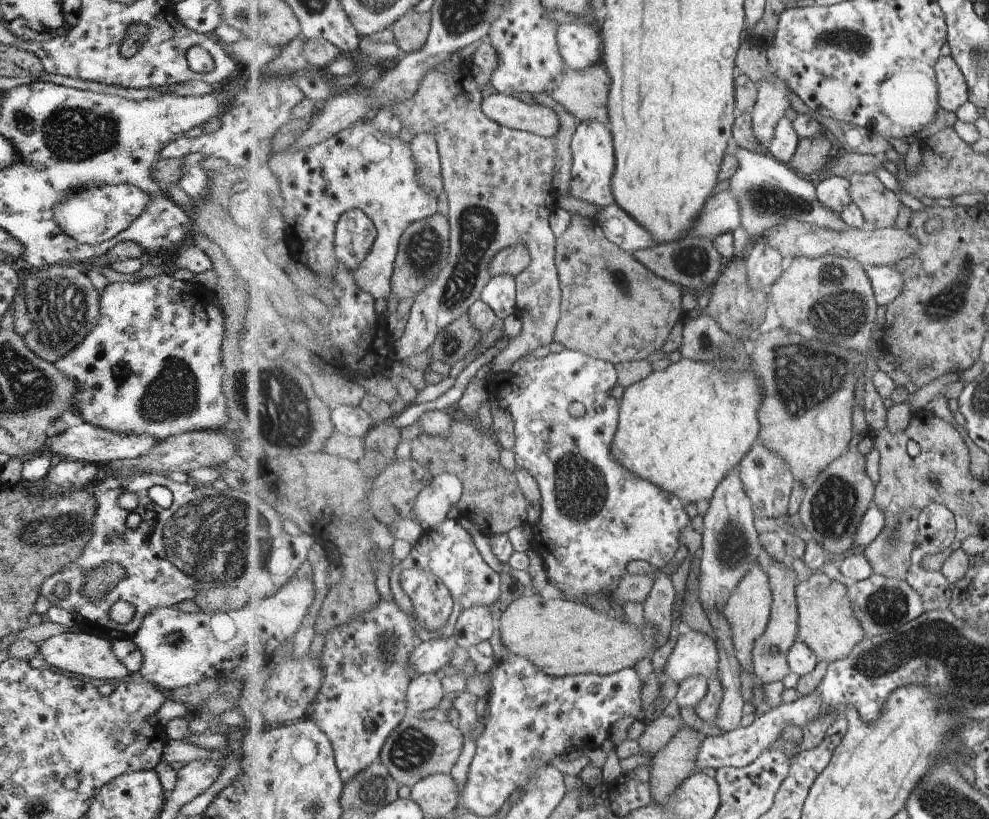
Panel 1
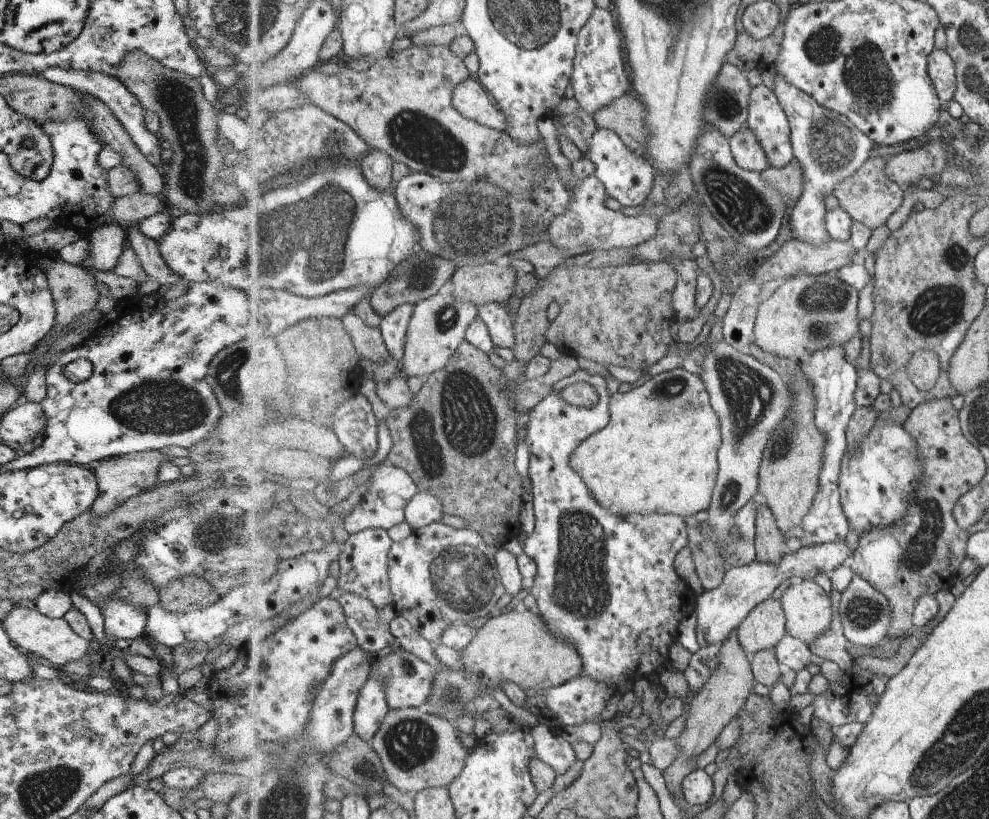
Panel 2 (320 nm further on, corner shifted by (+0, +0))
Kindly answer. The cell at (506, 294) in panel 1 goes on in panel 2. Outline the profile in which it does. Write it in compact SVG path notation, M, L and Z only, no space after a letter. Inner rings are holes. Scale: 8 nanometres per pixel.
M485 303L479 308L481 317L489 327L493 342L499 347L515 346L515 330L513 316L504 303Z

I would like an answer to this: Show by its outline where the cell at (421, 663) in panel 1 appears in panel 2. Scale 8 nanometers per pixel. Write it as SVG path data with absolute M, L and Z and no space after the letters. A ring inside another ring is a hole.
M371 676L368 683L361 689L354 716L355 732L370 744L392 709L386 696L387 692L382 677Z

